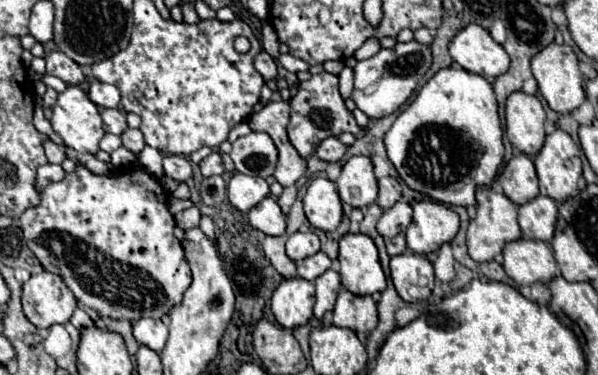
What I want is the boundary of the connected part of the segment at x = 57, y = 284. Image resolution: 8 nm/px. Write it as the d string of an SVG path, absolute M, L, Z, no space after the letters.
M43 271L23 283L23 313L39 329L55 323L67 323L77 307L77 301L63 279L55 273Z

